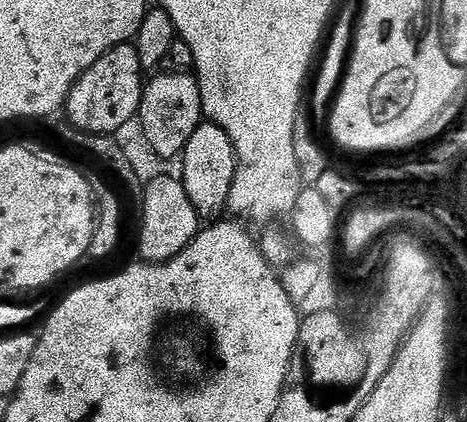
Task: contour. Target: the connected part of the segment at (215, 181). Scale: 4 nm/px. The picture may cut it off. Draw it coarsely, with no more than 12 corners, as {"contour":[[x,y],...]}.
{"contour":[[205,120],[181,179],[200,217],[220,219],[237,170],[229,134]]}

